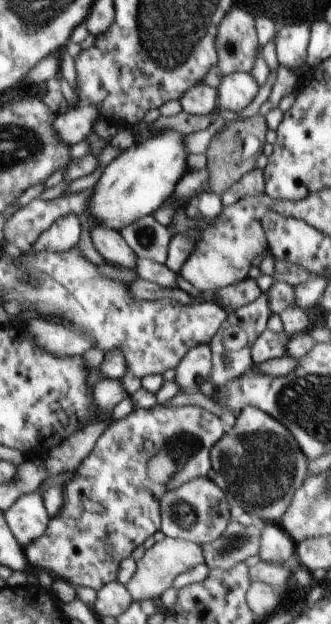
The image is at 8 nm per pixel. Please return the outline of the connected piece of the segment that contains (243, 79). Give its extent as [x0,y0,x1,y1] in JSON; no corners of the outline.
[217,72,260,117]

